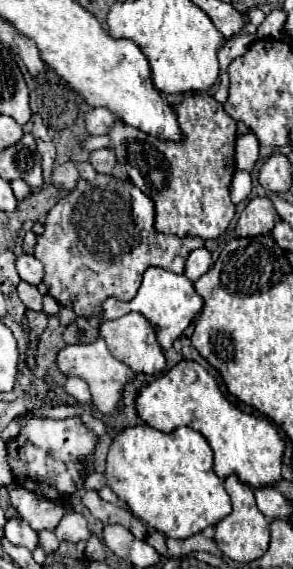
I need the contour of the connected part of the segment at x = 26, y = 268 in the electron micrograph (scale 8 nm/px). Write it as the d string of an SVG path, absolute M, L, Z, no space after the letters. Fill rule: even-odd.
M21 255L17 259L19 277L31 285L39 285L43 279L43 265L33 255Z

